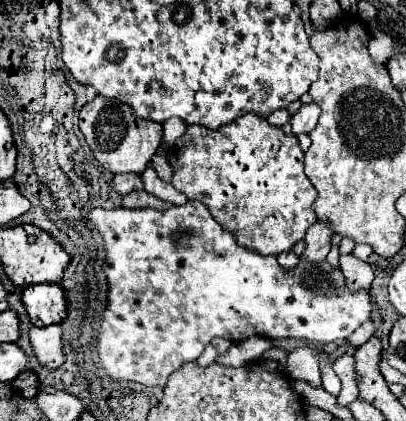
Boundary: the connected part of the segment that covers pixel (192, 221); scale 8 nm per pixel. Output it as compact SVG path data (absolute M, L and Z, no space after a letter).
M188 200L184 206L170 206L166 210L128 210L128 208L116 208L116 210L104 210L104 208L94 208L88 212L86 216L92 224L94 230L98 230L98 234L104 240L104 250L106 250L106 258L104 258L104 274L106 274L106 282L108 282L108 302L106 302L106 310L102 314L100 320L100 332L98 332L98 340L96 340L96 354L100 358L100 366L104 368L104 372L114 378L114 380L126 380L126 382L140 382L144 386L152 386L152 388L162 388L168 380L168 376L172 372L176 372L180 366L184 366L186 362L196 360L206 344L212 338L226 338L230 342L240 342L242 338L250 338L250 336L262 336L262 338L300 338L306 340L308 346L318 354L320 358L320 372L322 372L322 388L326 392L330 392L332 396L340 394L340 378L336 378L332 364L328 364L328 352L322 350L324 342L336 342L340 338L348 338L360 324L364 324L370 318L372 312L372 304L370 304L370 294L368 290L360 290L356 294L352 294L346 286L344 286L344 276L340 272L340 268L330 268L330 264L318 262L318 264L310 264L310 262L300 262L294 270L284 270L276 264L276 256L262 256L254 250L242 248L238 246L234 234L226 232L220 224L214 222L214 218L210 216L210 212L204 208L202 202L198 200Z

